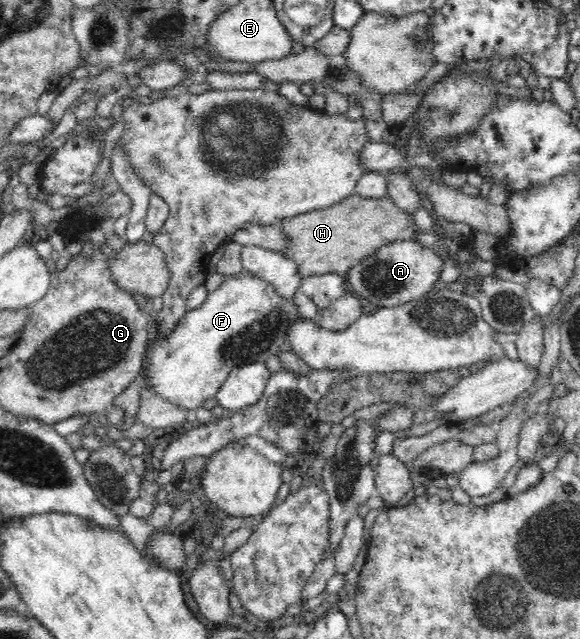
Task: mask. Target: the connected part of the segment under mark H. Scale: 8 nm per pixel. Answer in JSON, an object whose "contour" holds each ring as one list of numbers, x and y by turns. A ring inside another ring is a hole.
{"contour":[[356,192,332,206,282,218,275,226,286,237,286,248,282,248,280,254,296,263,301,279,326,273,344,275,364,256,374,254,382,244,414,239,414,230,418,230,412,215,400,211,389,197,362,198]]}

